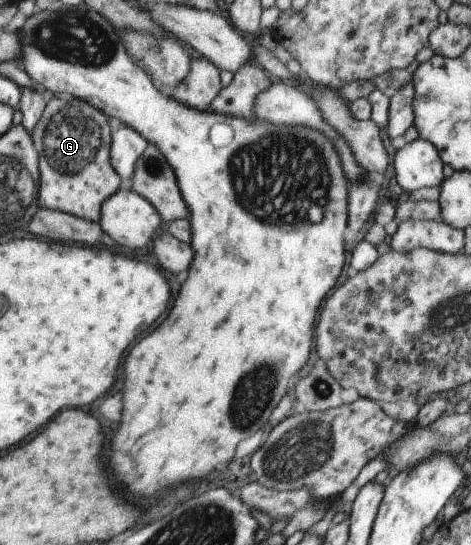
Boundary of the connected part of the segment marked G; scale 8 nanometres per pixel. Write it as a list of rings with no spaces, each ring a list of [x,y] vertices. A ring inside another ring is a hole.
[[[70,94],[49,95],[31,134],[39,159],[40,208],[100,221],[103,204],[123,186],[123,179],[110,163],[113,125],[107,114],[88,101]]]

